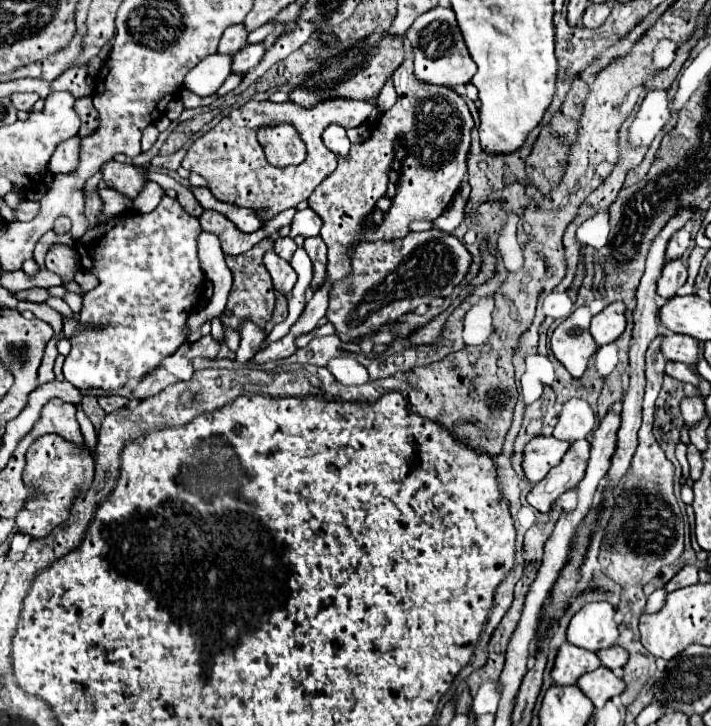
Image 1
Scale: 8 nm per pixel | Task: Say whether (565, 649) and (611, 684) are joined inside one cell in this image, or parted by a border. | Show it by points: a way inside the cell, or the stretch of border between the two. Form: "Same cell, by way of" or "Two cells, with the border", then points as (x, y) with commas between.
Two cells, with the border (577, 685), (577, 681), (585, 673), (593, 672), (594, 670), (596, 670), (596, 668), (599, 668), (601, 665)

